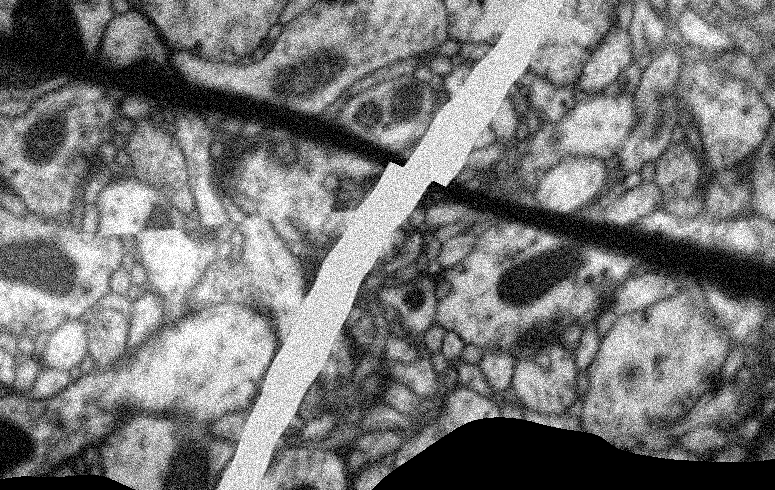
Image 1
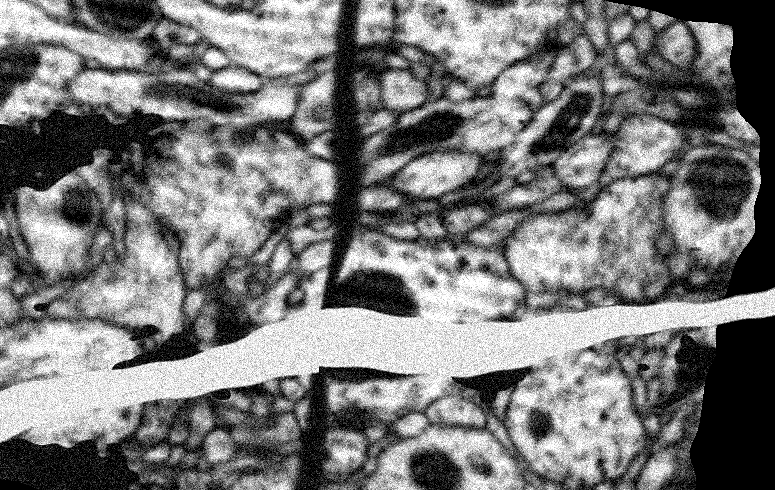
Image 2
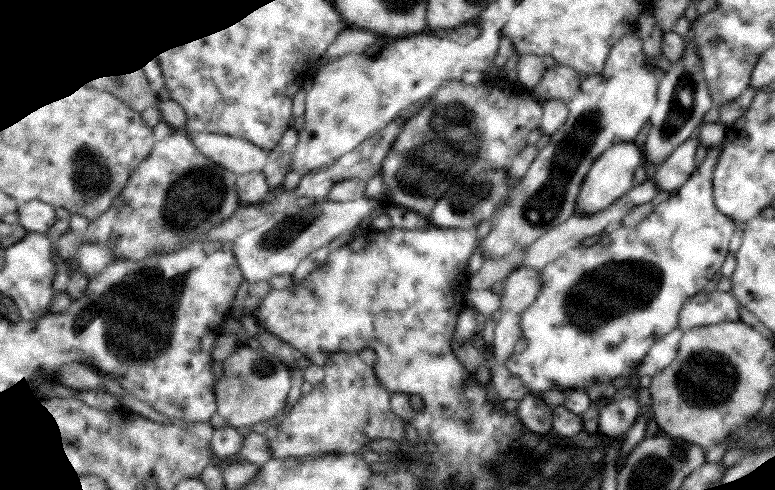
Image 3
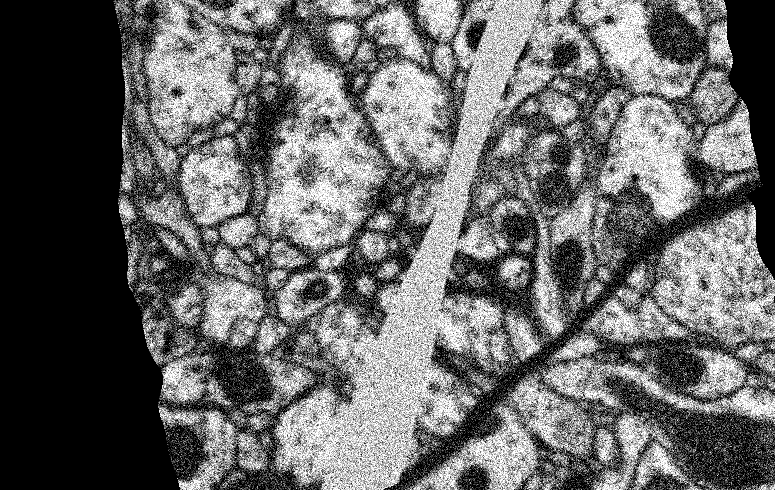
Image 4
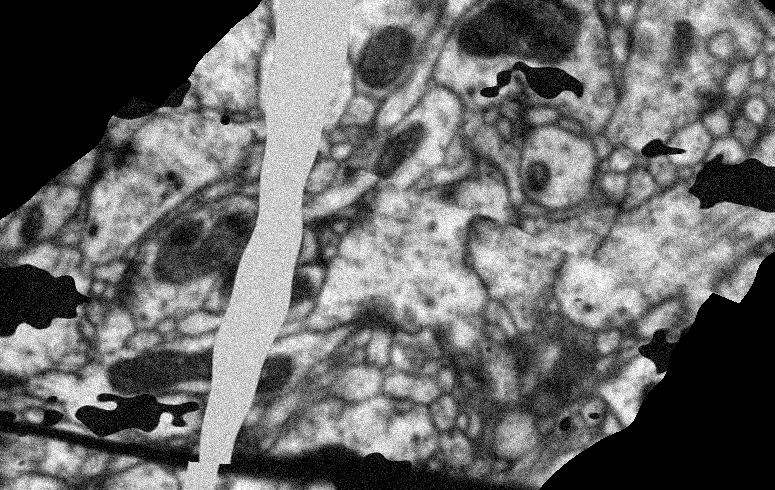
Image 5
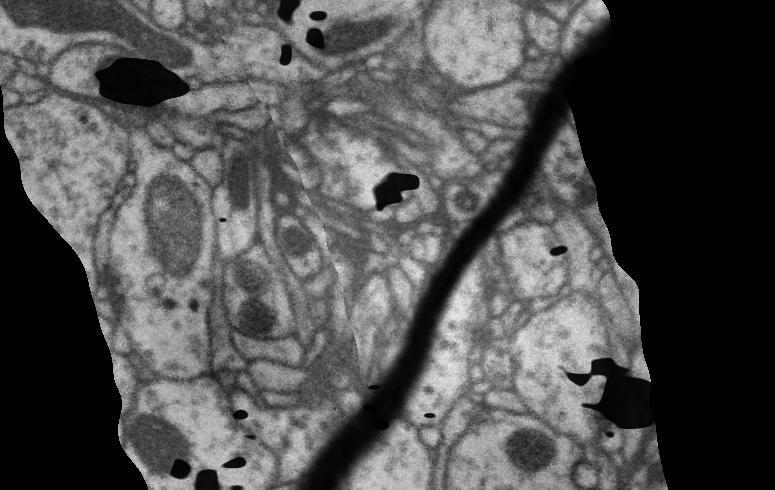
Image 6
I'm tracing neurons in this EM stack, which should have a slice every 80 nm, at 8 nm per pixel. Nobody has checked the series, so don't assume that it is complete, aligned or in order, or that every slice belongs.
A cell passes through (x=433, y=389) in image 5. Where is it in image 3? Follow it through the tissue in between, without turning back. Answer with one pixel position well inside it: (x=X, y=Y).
(x=507, y=330)

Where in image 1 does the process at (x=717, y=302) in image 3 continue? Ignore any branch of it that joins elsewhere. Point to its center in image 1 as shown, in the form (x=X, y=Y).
(x=638, y=293)

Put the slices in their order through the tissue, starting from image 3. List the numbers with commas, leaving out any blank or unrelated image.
3, 5, 2, 1, 6, 4

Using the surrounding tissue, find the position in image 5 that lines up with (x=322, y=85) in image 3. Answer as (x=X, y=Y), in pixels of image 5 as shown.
(x=163, y=121)

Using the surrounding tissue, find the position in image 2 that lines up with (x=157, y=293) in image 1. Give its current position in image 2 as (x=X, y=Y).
(x=38, y=293)

